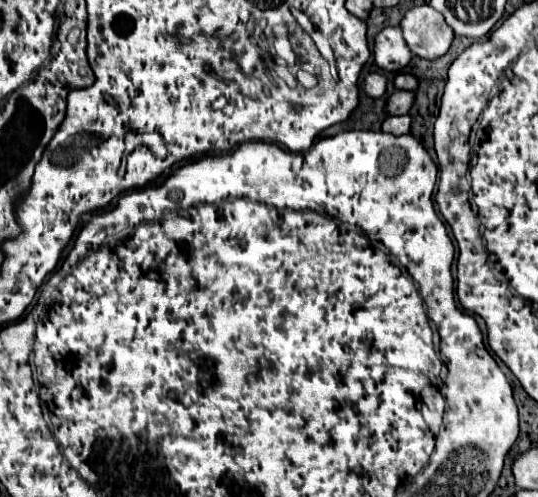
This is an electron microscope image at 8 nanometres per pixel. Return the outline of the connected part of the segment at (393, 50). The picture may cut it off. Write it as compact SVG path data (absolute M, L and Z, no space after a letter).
M391 26L391 28L381 30L375 36L373 60L381 70L387 70L387 72L399 72L409 64L411 52L405 46L401 28Z

